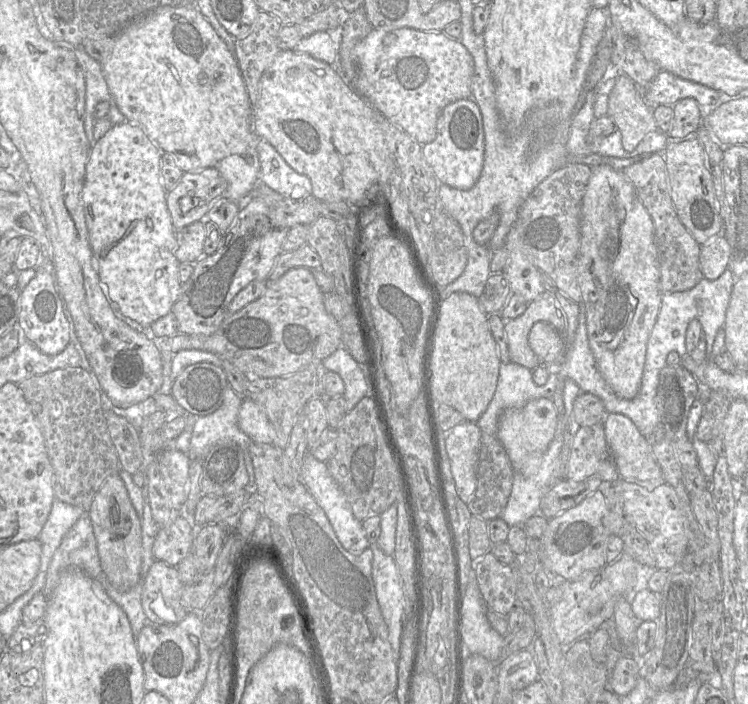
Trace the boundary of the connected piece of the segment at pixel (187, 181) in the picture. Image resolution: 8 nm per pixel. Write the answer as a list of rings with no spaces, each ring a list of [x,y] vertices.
[[[216,168],[185,172],[177,186],[167,192],[167,207],[175,230],[203,221],[212,204],[227,189],[227,181]]]

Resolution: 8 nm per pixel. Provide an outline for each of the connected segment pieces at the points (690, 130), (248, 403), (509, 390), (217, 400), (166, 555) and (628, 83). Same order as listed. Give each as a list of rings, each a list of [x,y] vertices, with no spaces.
[[[684,98],[673,105],[674,119],[668,132],[670,139],[683,140],[695,135],[702,124],[701,109],[694,98]]]
[[[243,398],[239,409],[239,427],[254,442],[273,444],[274,431],[262,407],[249,398]]]
[[[501,363],[494,396],[487,410],[476,421],[482,432],[496,435],[502,414],[510,408],[519,408],[538,398],[552,399],[559,380],[559,367],[547,366],[550,374],[547,382],[538,386],[532,378],[532,370],[513,363]]]
[[[199,362],[186,367],[175,378],[172,396],[188,412],[206,416],[220,407],[228,385],[221,366]]]
[[[178,516],[158,529],[152,549],[155,561],[176,567],[193,551],[194,538],[194,527],[186,518]]]
[[[624,73],[616,77],[608,99],[607,115],[621,132],[626,151],[633,151],[647,133],[659,130],[653,106],[645,101],[643,93]]]

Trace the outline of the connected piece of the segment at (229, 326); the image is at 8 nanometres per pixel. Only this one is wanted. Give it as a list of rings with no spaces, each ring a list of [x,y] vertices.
[[[306,267],[288,270],[275,281],[268,281],[262,296],[234,314],[228,314],[216,332],[211,335],[175,335],[155,342],[160,350],[177,353],[180,350],[198,349],[218,355],[234,364],[247,377],[273,378],[288,376],[307,365],[322,361],[342,345],[342,331],[338,322],[324,305],[324,294],[312,273]]]

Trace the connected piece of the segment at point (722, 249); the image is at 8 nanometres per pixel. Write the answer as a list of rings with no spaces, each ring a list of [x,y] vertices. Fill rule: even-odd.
[[[723,234],[701,246],[700,266],[703,277],[716,280],[729,267],[730,246]]]

